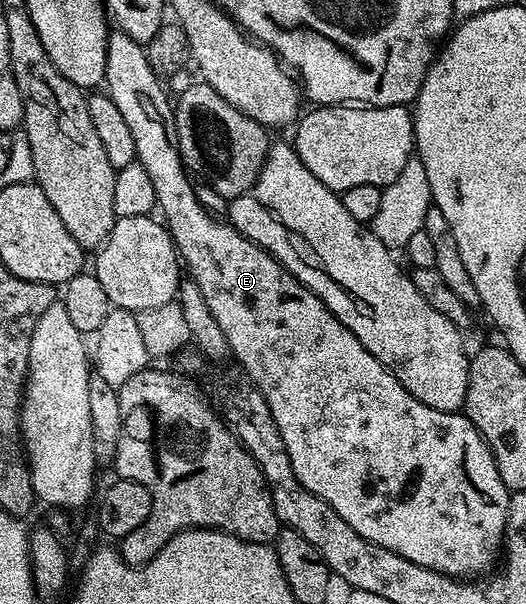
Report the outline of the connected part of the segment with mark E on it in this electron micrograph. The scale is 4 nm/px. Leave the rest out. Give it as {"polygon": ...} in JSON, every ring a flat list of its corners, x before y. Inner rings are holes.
{"polygon":[[109,31,104,84,106,85,106,95,114,102,114,106,118,106,122,119,130,129,130,135,134,137,136,163,140,164,142,170,146,170,146,175,150,178,151,185,154,186,155,207,158,212,161,212,159,215,162,217,168,233,172,235,173,242,176,243,176,251,182,257,183,267,190,279,202,290,202,298,206,298,206,306,210,306,210,314,214,314,214,318,218,318,218,326,222,326,222,334,226,334,226,342,230,346,234,360,244,367,243,375,252,381,255,388,262,394,262,398,266,398,266,406,270,406,270,414,274,414,274,422,278,422,282,442,286,442,286,454,290,454,290,466,297,478,300,479,300,484,306,486,306,490,310,490,318,498,322,498,322,502,326,502,331,508,338,510,339,516,349,526,354,526,354,530,358,530,358,534,362,534,362,538,366,538,410,562,418,562,418,566,457,578,476,578,481,574,491,573,494,565,502,556,504,531,508,525,510,489,502,482,496,460,492,457,488,444,480,436,480,431,472,425,467,415,460,412,434,410,430,406,418,402,418,398,414,398,414,394,410,394,410,390,406,390,402,386,402,382,398,382,398,378,394,378,394,374,386,366,382,366,382,362,378,362,378,358,374,358,374,354,370,354,370,350,366,350,366,346,362,346,362,342,358,342,358,338,354,334,350,334,350,330,346,330,346,326,342,326,342,322,338,322,338,318,334,318,334,314,322,302,322,298,318,298,306,286,299,284,269,252,258,247,254,242,250,242,250,238,246,238,244,233,239,232,235,225,227,219,210,215,204,209,202,202,198,202,197,185,192,184,193,177,184,167,180,157,180,148,176,144,176,113,173,101,171,99,168,101,169,93,166,88,166,93,164,93,164,88,160,85,163,84,161,77,151,69,145,45,134,42,134,38,130,38,122,31]]}

